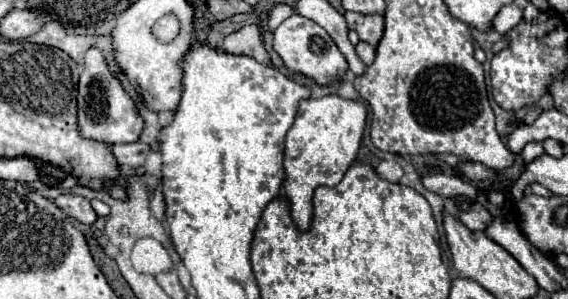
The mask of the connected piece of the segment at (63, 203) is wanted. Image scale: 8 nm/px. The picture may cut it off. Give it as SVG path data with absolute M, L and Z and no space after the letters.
M63 194L63 196L57 196L55 198L55 204L71 218L83 222L83 224L93 224L97 220L97 214L95 210L91 208L89 200L87 198L81 198L81 196L73 196L73 194Z

